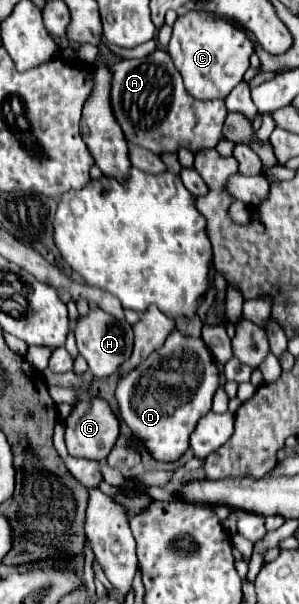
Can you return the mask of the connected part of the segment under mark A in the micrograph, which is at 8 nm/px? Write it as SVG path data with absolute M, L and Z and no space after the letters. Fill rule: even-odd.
M157 49L143 59L117 61L109 65L109 71L111 109L129 143L147 147L155 155L177 153L181 147L197 153L215 147L223 137L223 121L227 117L225 103L219 99L199 101L189 95L167 51ZM209 137L215 137L215 143L209 145Z

